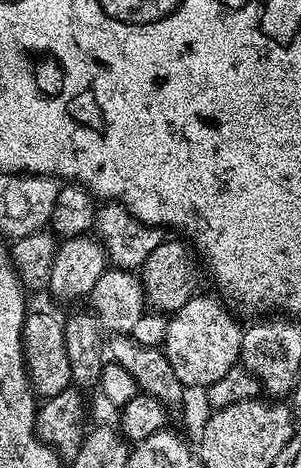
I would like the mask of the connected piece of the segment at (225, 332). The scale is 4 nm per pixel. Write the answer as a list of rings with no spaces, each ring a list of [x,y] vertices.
[[[194,296],[168,317],[162,352],[170,367],[174,367],[174,375],[178,375],[178,379],[189,390],[207,390],[240,360],[240,344],[244,338],[242,325],[235,321],[237,318],[219,296],[211,296]]]

